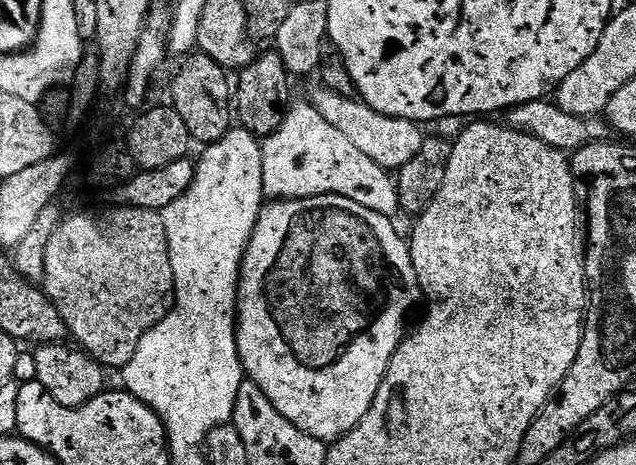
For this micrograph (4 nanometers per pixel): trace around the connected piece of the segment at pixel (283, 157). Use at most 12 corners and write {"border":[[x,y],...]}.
{"border":[[309,101],[262,144],[267,200],[339,195],[385,219],[395,176]]}

